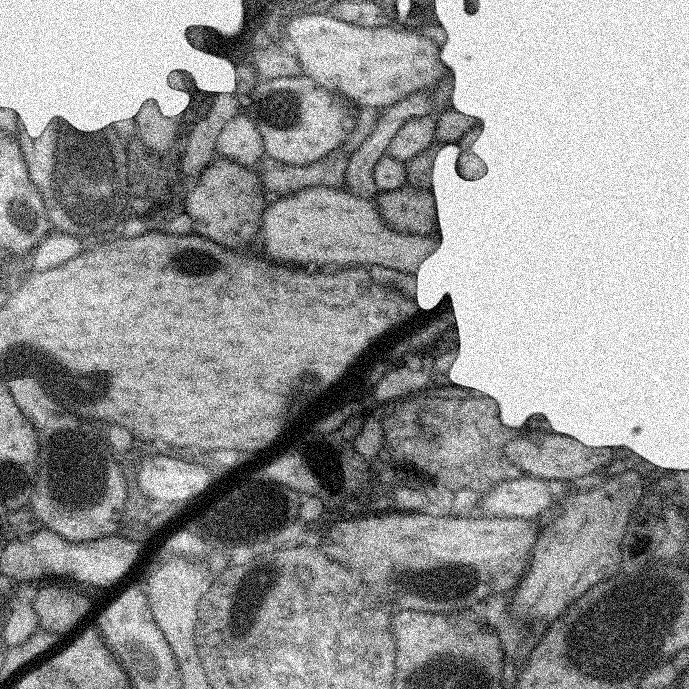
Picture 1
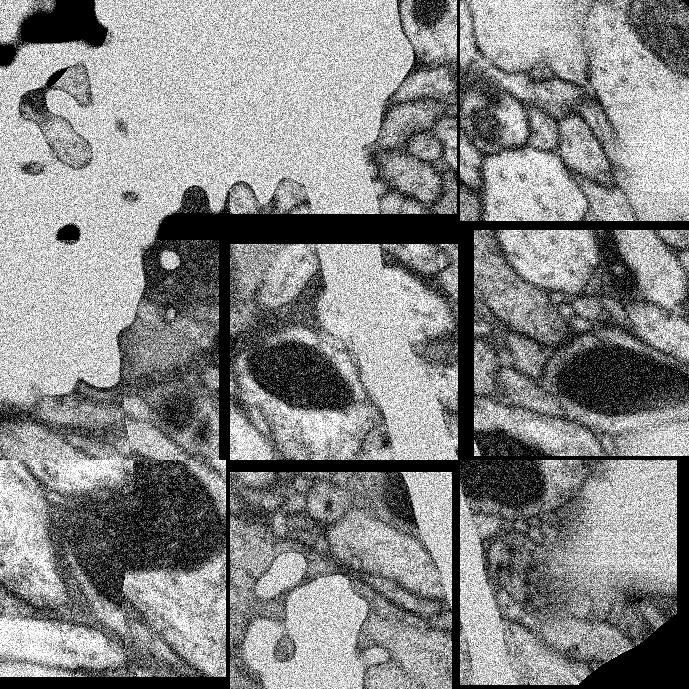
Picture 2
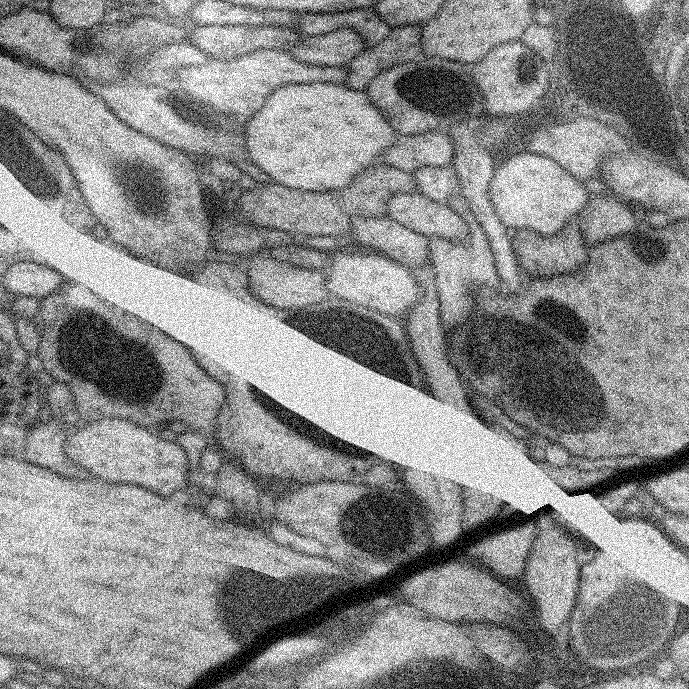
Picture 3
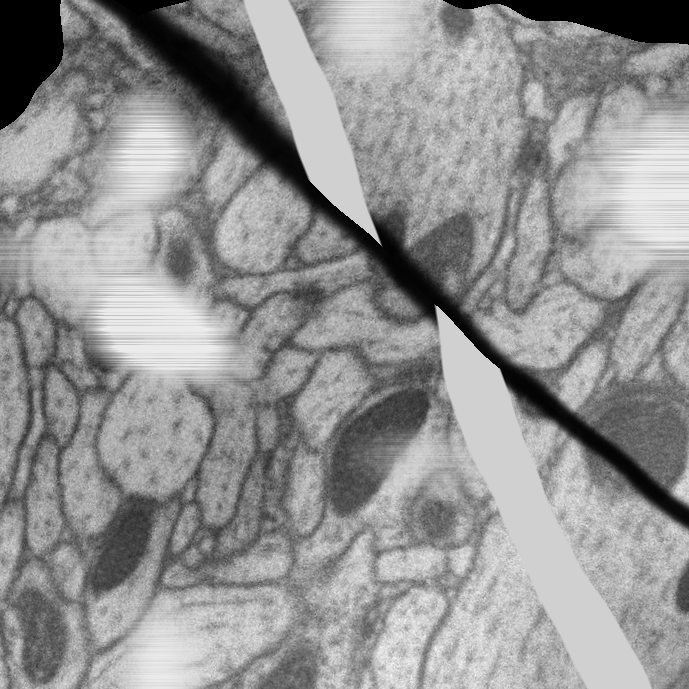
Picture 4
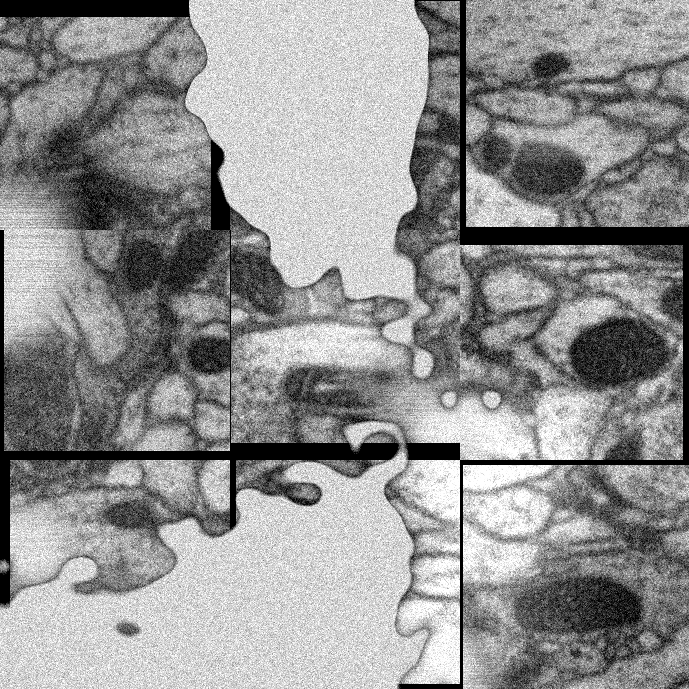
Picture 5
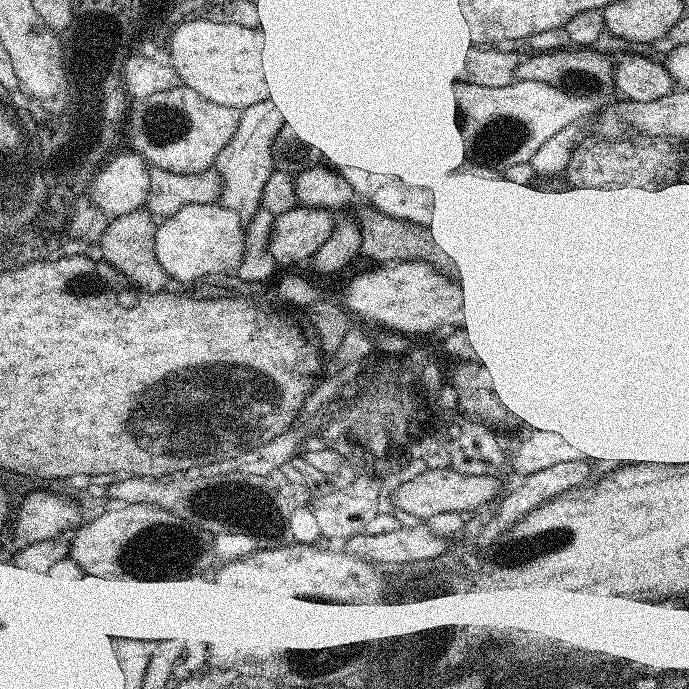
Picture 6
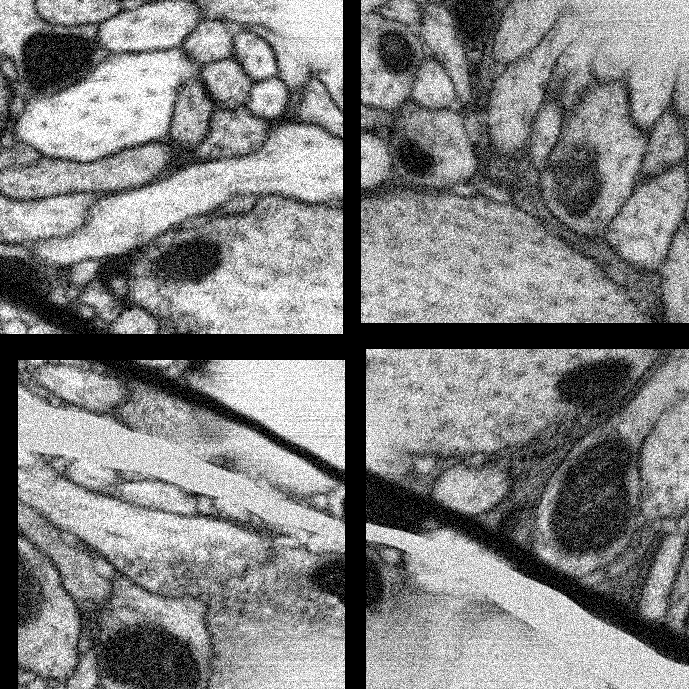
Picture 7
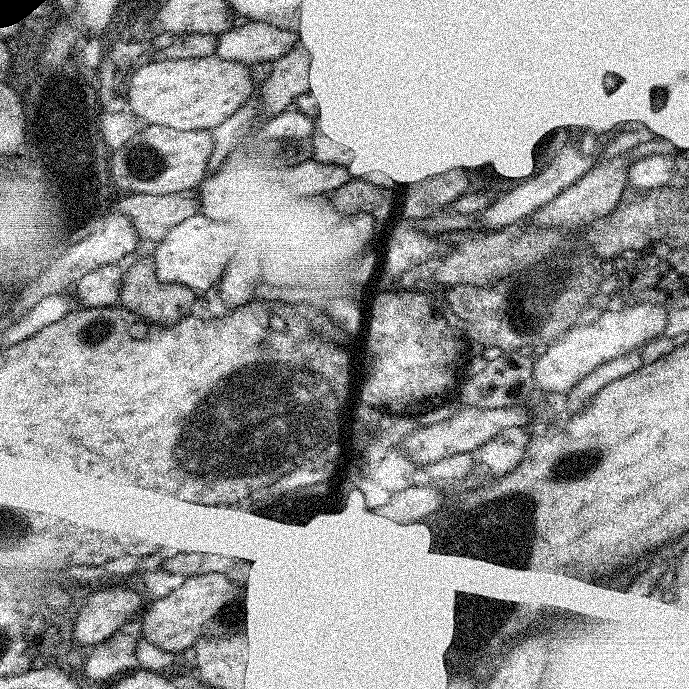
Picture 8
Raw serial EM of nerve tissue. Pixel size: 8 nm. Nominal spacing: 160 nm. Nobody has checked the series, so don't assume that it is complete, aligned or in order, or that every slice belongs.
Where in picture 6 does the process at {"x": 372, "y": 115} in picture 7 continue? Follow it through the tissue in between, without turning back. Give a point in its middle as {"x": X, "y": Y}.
{"x": 167, "y": 191}

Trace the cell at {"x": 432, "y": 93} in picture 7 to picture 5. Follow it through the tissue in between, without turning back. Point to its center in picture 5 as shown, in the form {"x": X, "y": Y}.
{"x": 172, "y": 399}

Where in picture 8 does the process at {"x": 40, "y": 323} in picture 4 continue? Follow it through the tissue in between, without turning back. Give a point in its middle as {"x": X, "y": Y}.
{"x": 254, "y": 43}

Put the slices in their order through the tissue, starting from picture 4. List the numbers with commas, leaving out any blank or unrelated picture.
4, 3, 2, 8, 6, 5, 1, 7

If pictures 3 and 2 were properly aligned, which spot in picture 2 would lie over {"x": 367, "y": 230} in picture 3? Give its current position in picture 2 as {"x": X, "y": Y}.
{"x": 414, "y": 256}

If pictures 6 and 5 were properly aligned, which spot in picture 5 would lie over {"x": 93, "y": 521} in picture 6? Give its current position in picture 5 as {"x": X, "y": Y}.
{"x": 542, "y": 308}

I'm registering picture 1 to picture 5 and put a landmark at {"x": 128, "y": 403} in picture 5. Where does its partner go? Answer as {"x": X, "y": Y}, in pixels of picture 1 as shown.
{"x": 177, "y": 154}

